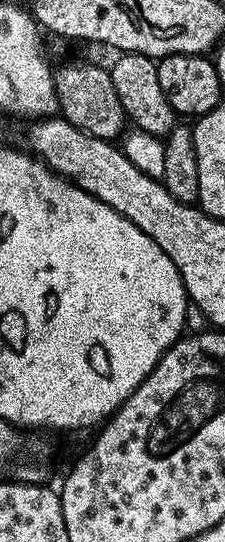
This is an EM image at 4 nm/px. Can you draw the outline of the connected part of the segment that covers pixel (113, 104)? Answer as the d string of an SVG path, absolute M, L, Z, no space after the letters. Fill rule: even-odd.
M73 62L70 66L56 67L53 70L53 91L57 97L60 117L75 124L75 128L96 138L117 140L122 137L127 119L123 104L119 104L119 96L115 93L115 84L111 84L111 76L104 65L101 67L93 62Z

